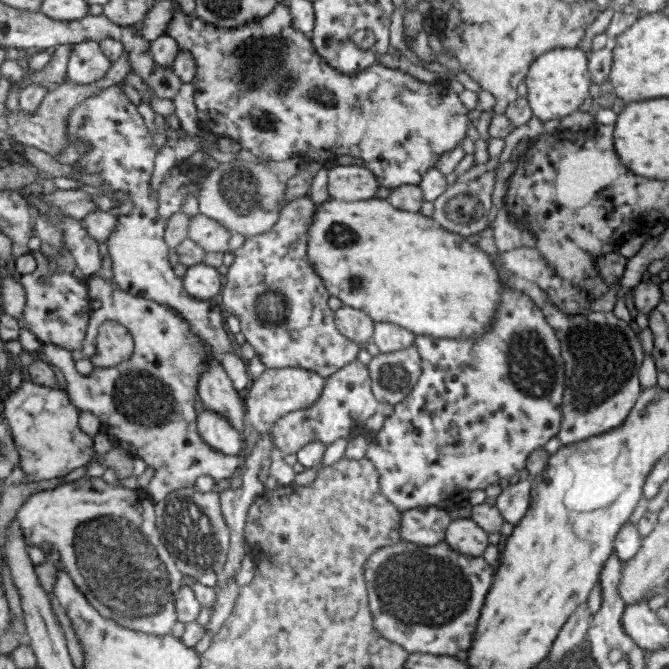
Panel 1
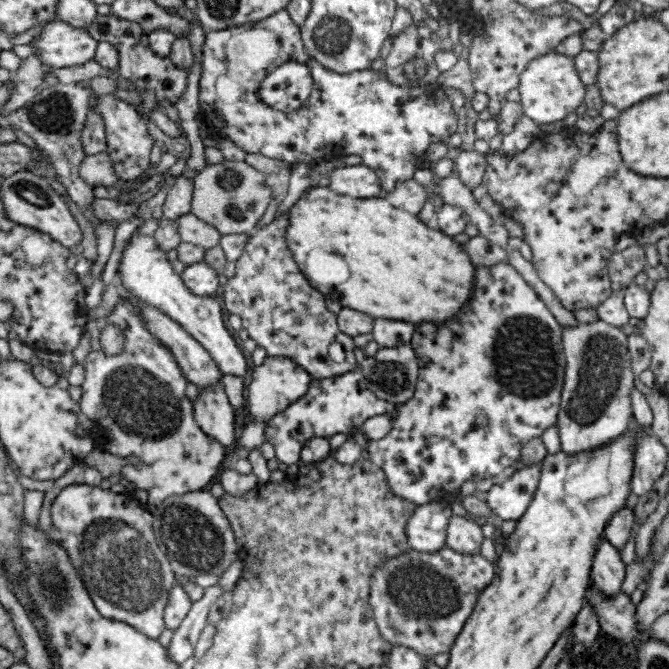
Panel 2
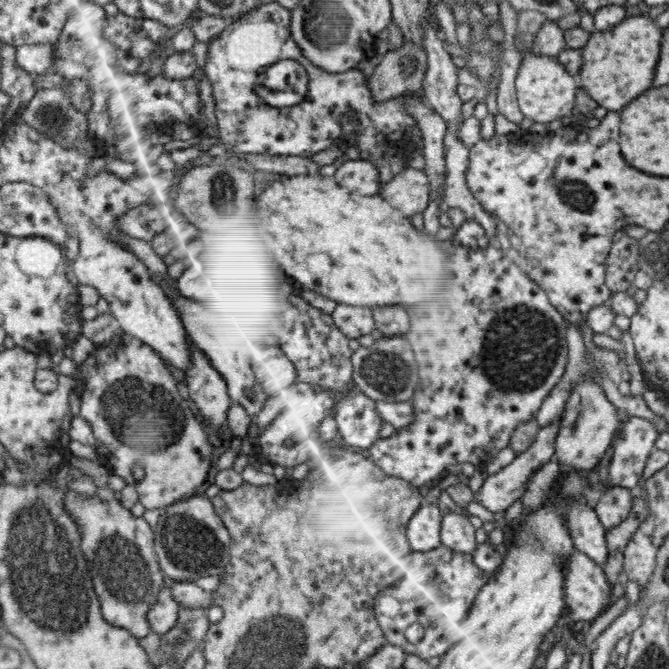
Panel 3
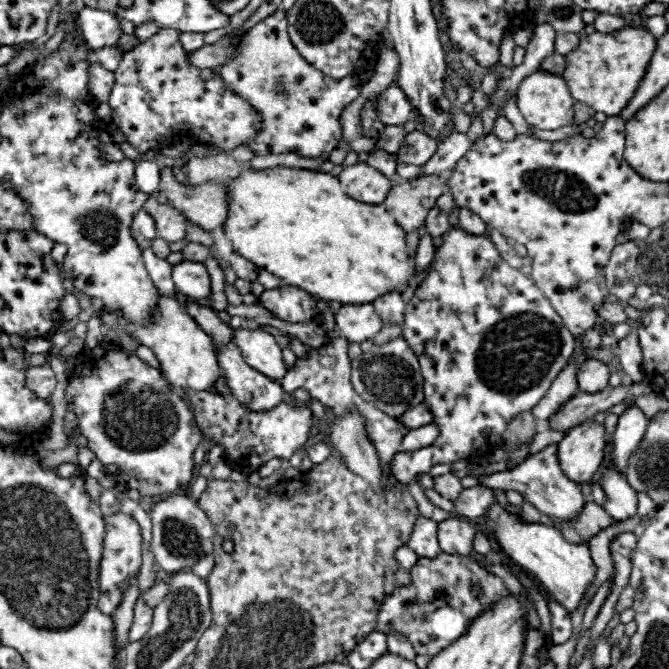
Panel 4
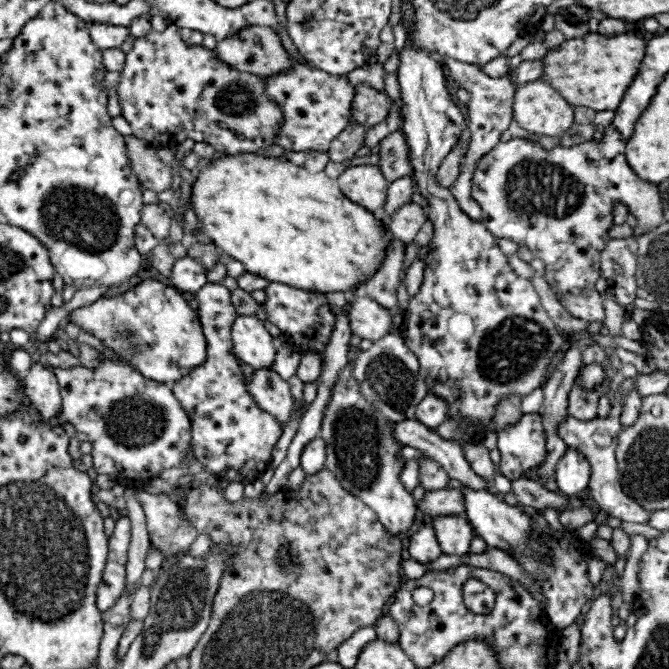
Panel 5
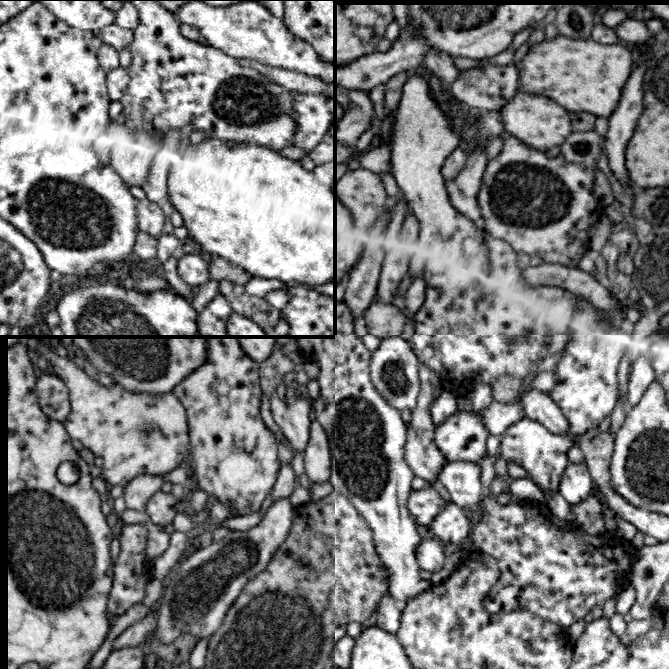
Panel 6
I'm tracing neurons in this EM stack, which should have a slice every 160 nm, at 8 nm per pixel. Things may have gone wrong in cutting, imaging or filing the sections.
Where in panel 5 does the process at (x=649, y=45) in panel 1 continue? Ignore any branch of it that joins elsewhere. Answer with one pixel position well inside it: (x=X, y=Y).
(x=591, y=72)

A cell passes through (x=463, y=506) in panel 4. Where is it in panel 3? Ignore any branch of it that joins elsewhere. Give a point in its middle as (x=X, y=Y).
(x=499, y=490)

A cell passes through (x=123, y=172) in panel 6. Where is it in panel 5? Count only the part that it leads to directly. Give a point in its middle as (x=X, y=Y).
(x=152, y=175)

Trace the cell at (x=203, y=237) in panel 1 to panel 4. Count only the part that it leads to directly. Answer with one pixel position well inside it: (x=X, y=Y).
(x=170, y=225)

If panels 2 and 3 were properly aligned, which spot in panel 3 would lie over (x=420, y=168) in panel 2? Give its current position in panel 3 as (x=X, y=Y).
(x=417, y=164)

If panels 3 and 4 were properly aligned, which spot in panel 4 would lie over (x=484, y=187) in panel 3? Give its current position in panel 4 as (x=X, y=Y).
(x=487, y=191)

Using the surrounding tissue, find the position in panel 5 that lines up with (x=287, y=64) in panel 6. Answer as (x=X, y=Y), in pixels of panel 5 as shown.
(x=293, y=65)

